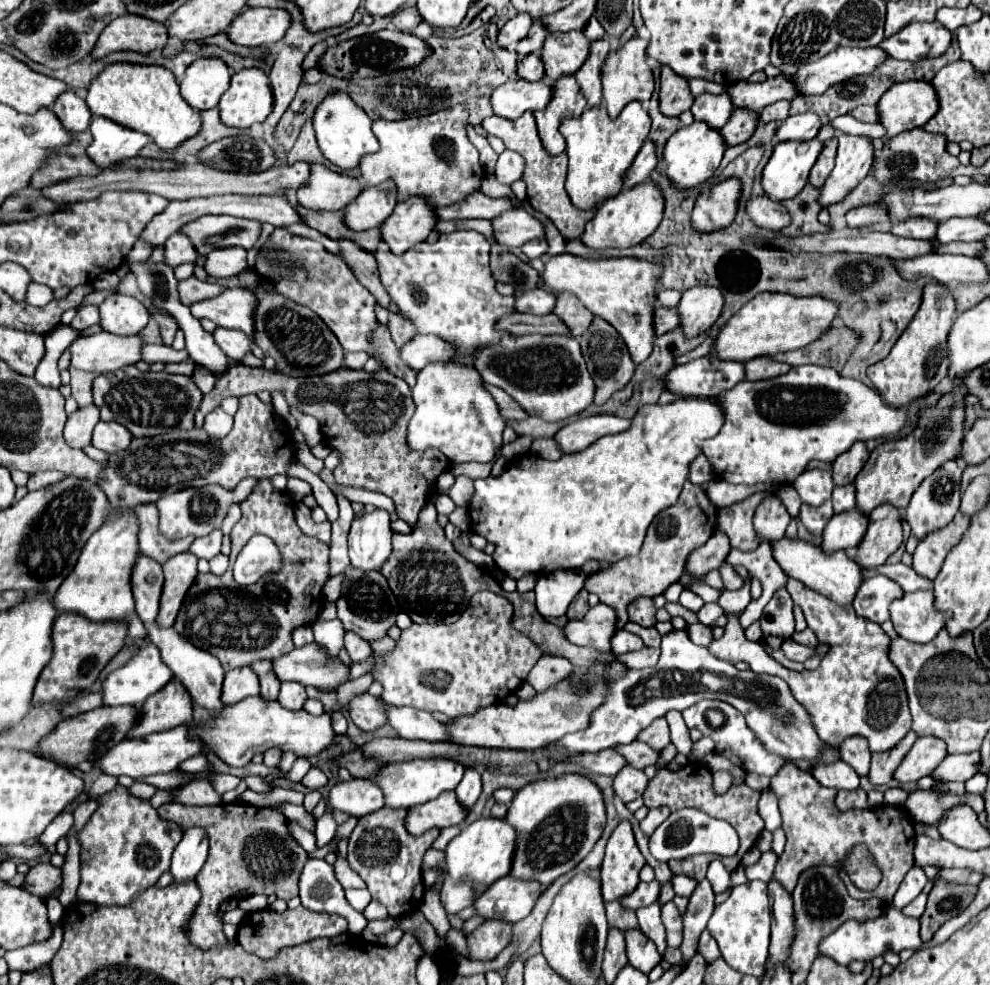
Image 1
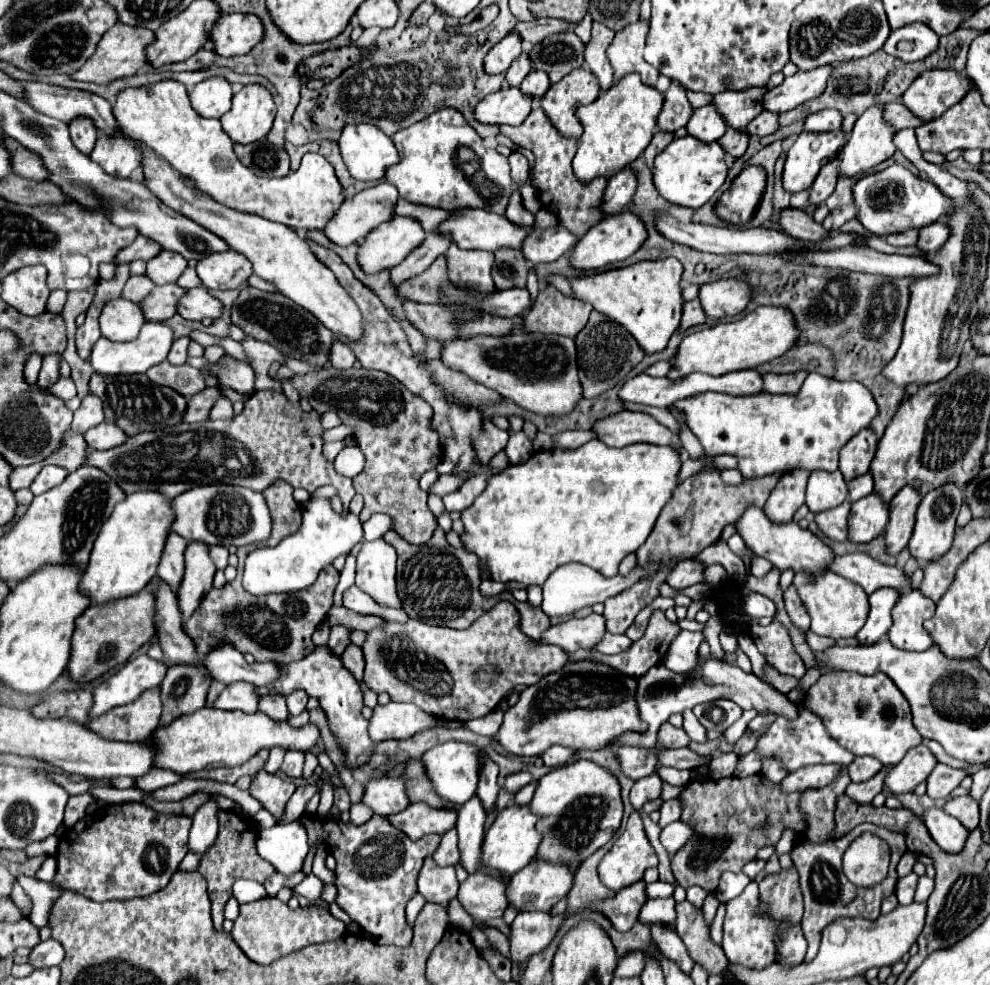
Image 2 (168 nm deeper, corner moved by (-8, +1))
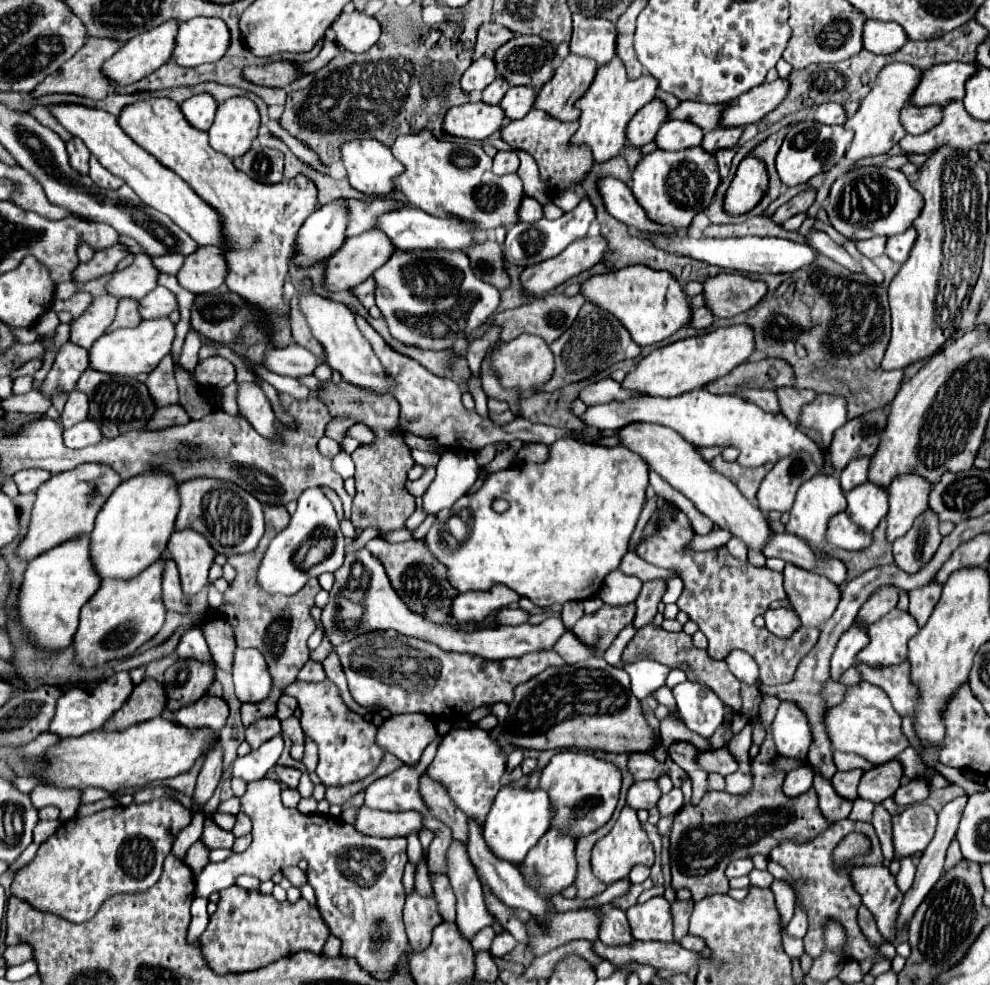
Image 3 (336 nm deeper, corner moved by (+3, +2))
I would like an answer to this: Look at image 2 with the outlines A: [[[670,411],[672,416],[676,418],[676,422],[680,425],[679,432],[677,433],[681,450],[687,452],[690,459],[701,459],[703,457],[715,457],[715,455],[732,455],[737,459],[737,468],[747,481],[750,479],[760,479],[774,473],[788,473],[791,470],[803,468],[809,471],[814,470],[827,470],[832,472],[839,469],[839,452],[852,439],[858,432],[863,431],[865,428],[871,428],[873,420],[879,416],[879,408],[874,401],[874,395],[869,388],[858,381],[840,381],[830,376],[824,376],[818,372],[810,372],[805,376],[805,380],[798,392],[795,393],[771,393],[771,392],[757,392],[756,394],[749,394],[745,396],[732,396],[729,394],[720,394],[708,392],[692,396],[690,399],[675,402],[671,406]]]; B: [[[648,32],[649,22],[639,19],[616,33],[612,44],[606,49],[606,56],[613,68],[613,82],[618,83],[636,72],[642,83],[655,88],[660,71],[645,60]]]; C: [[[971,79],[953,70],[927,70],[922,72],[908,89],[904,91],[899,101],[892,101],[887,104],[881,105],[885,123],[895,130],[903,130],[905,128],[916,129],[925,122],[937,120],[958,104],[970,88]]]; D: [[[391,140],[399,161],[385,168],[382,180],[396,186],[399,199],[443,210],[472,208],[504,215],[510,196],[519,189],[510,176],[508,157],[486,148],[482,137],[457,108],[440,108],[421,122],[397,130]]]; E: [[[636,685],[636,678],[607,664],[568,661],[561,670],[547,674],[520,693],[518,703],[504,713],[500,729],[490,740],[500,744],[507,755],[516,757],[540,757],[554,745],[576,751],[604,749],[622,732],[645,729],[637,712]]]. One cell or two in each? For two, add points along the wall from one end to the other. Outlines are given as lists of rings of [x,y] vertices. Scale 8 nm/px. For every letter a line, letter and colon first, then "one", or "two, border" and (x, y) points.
A: two, border (672, 406), (676, 406), (683, 413), (687, 426), (695, 435), (705, 456)
B: one
C: two, border (900, 100), (913, 115), (916, 115), (924, 123)
D: one
E: one

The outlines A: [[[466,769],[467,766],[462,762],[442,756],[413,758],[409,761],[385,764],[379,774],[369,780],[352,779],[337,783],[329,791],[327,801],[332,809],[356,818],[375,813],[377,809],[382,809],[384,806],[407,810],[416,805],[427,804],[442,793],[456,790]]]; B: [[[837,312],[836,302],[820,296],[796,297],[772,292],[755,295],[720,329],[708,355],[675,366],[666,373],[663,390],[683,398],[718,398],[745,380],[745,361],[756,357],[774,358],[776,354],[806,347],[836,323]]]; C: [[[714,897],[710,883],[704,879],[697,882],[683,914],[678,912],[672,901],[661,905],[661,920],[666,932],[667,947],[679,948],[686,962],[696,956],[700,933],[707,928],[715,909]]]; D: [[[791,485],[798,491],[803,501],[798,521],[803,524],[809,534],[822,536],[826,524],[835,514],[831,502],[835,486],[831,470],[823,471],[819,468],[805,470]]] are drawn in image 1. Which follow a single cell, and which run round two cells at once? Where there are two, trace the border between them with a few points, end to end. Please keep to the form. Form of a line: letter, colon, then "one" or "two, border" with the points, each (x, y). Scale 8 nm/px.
A: two, border (371, 779), (383, 794), (385, 805)
B: two, border (708, 355), (713, 359), (736, 360), (743, 364)
C: two, border (683, 914), (682, 940), (679, 948)
D: two, border (830, 500), (828, 499), (817, 506), (807, 503), (803, 504)

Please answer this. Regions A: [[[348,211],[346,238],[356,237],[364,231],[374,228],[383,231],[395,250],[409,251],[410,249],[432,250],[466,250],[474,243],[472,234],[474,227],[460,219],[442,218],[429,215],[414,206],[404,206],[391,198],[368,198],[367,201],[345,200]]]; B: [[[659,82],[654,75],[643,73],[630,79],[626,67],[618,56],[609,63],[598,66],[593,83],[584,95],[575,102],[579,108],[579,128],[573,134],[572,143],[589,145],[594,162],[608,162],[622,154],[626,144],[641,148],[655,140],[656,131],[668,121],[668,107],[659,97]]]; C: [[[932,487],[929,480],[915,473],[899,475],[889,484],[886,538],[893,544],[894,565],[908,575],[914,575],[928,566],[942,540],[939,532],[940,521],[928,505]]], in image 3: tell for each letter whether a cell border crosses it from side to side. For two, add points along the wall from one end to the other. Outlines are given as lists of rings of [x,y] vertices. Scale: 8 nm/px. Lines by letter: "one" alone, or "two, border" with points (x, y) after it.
A: two, border (403, 206), (381, 214), (372, 225), (373, 227)
B: two, border (658, 96), (647, 102), (628, 121), (624, 129), (626, 143)
C: two, border (928, 508), (912, 523), (906, 533), (898, 536), (892, 542)

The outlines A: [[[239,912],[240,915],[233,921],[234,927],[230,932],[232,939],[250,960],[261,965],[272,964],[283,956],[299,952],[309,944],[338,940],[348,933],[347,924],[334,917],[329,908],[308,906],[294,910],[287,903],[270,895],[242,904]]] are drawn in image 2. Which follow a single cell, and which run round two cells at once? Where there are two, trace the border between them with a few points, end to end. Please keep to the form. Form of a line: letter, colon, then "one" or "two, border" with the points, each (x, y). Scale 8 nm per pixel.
A: one

